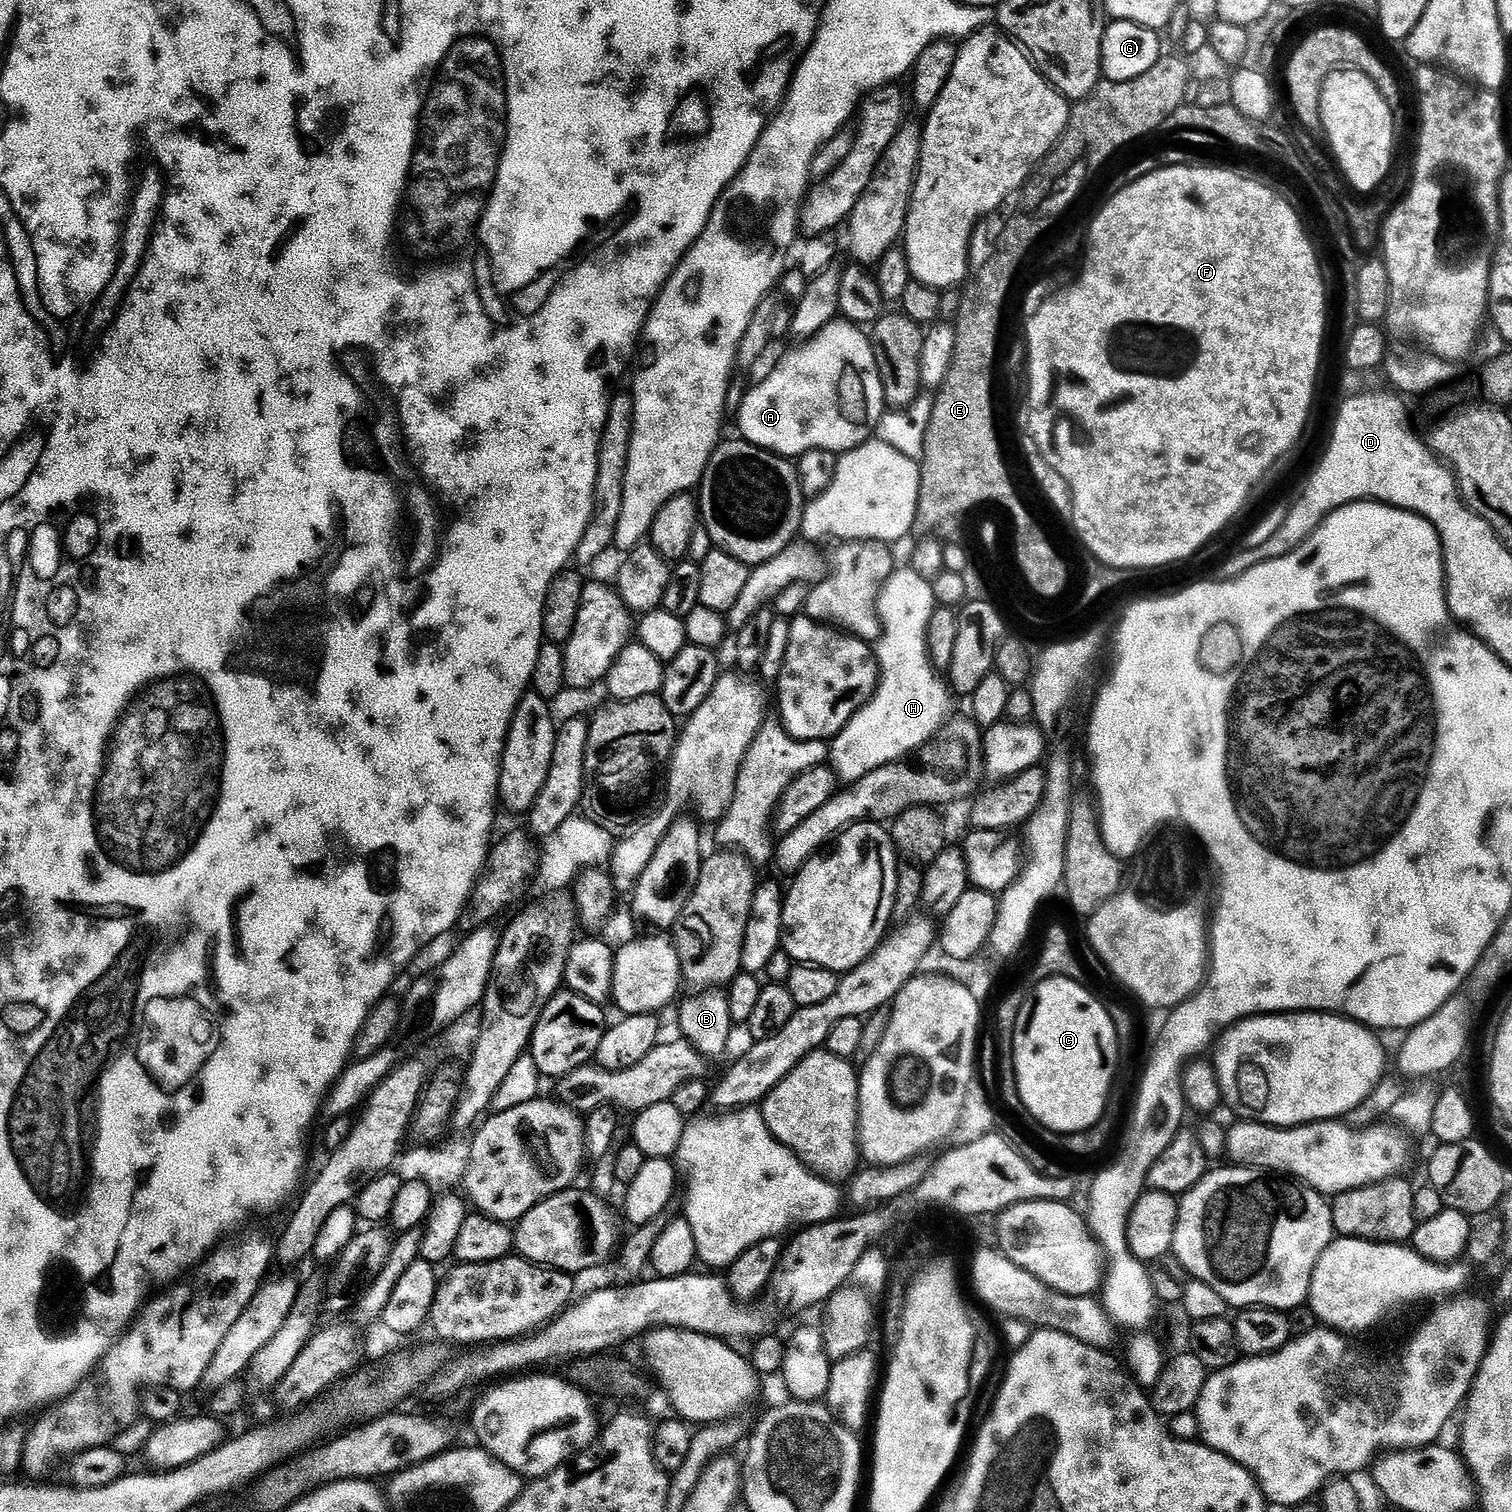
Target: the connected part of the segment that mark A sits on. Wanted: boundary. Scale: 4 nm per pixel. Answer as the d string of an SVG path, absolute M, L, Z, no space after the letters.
M835 318L824 329L813 336L797 343L797 348L792 348L776 364L776 369L765 378L761 384L756 384L744 396L744 401L740 404L740 432L739 435L745 440L749 440L754 446L765 448L767 452L777 452L785 458L798 458L803 452L810 450L830 450L837 454L843 454L862 446L867 440L873 439L876 434L876 427L879 420L886 413L884 403L884 391L882 390L882 378L876 365L876 355L872 349L872 342L867 331L861 330L855 323L851 323L844 318Z

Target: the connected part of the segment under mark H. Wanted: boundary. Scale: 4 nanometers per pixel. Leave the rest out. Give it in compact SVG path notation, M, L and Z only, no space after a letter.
M911 566L895 569L880 591L878 614L882 631L880 639L874 644L876 662L880 666L880 682L872 697L857 710L854 718L850 718L850 722L831 741L830 764L841 781L855 782L880 767L903 761L907 752L915 753L923 748L945 723L949 715L947 712L950 692L945 681L936 677L939 675L937 669L932 666L926 646L926 626L930 626L930 614L934 614L937 606L933 583L916 574Z

